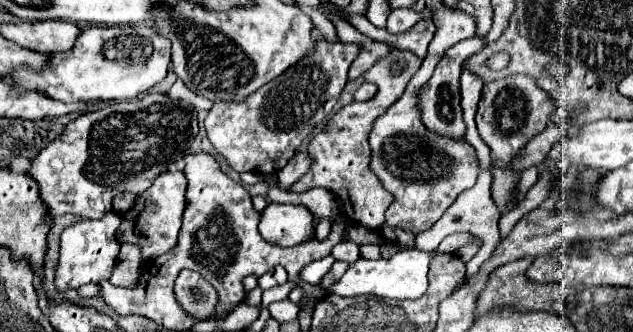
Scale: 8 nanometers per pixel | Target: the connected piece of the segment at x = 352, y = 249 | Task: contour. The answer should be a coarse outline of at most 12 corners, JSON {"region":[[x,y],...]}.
{"region":[[339,242],[331,251],[335,260],[349,264],[360,258],[354,242]]}

